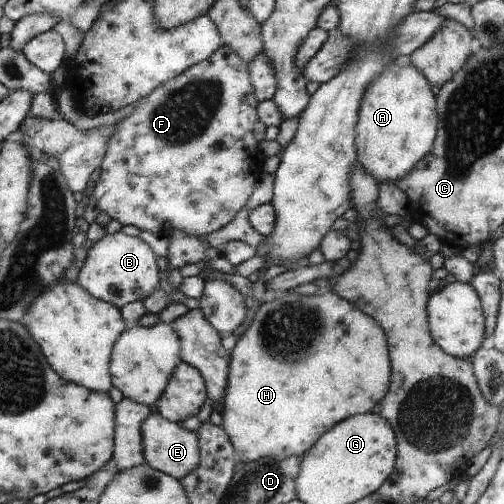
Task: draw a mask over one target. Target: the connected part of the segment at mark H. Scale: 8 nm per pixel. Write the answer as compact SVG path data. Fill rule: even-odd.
M326 290L314 296L287 292L281 298L259 306L255 313L253 322L233 346L228 363L227 389L219 413L220 427L238 457L238 466L262 459L275 461L290 455L301 456L325 430L329 430L329 426L335 426L349 416L369 412L387 393L390 363L383 330L373 318L337 294Z

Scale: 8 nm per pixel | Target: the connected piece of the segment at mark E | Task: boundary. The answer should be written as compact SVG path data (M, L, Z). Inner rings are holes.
M153 413L145 420L142 427L144 439L144 456L146 462L156 470L183 481L187 474L197 468L199 461L199 448L196 435L185 430L179 423L170 422L160 413Z

